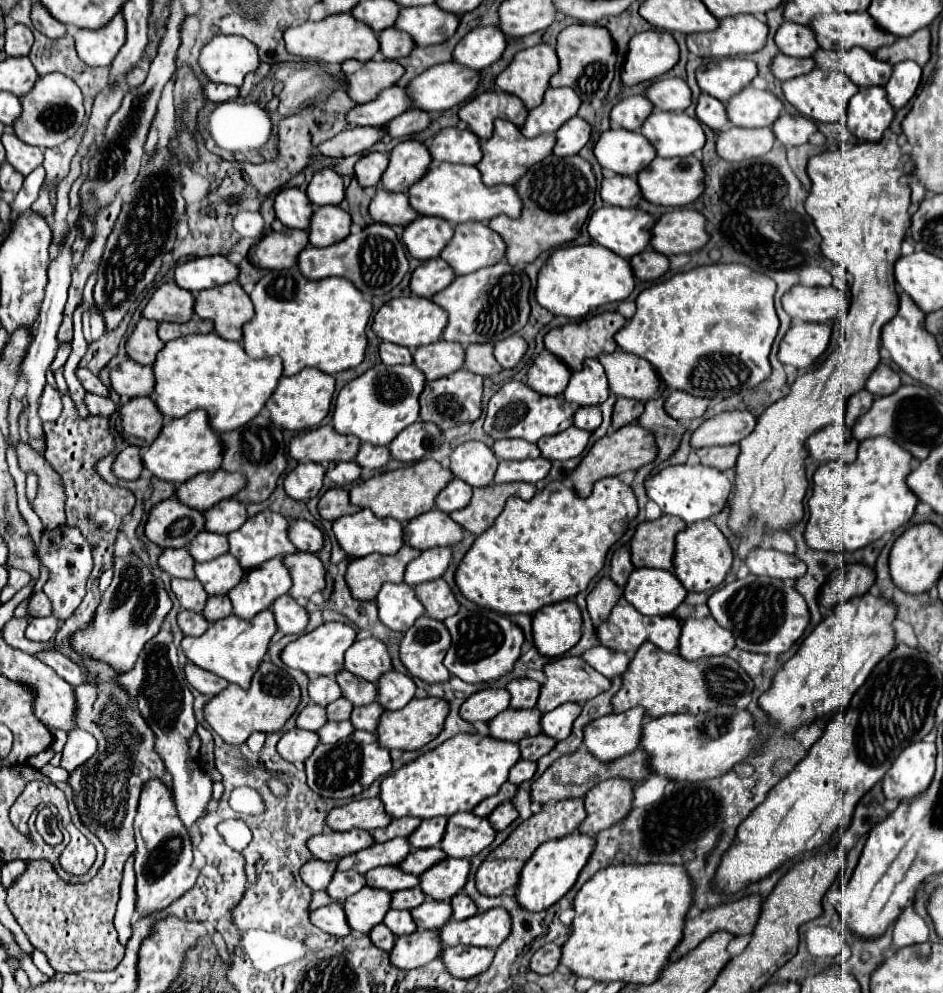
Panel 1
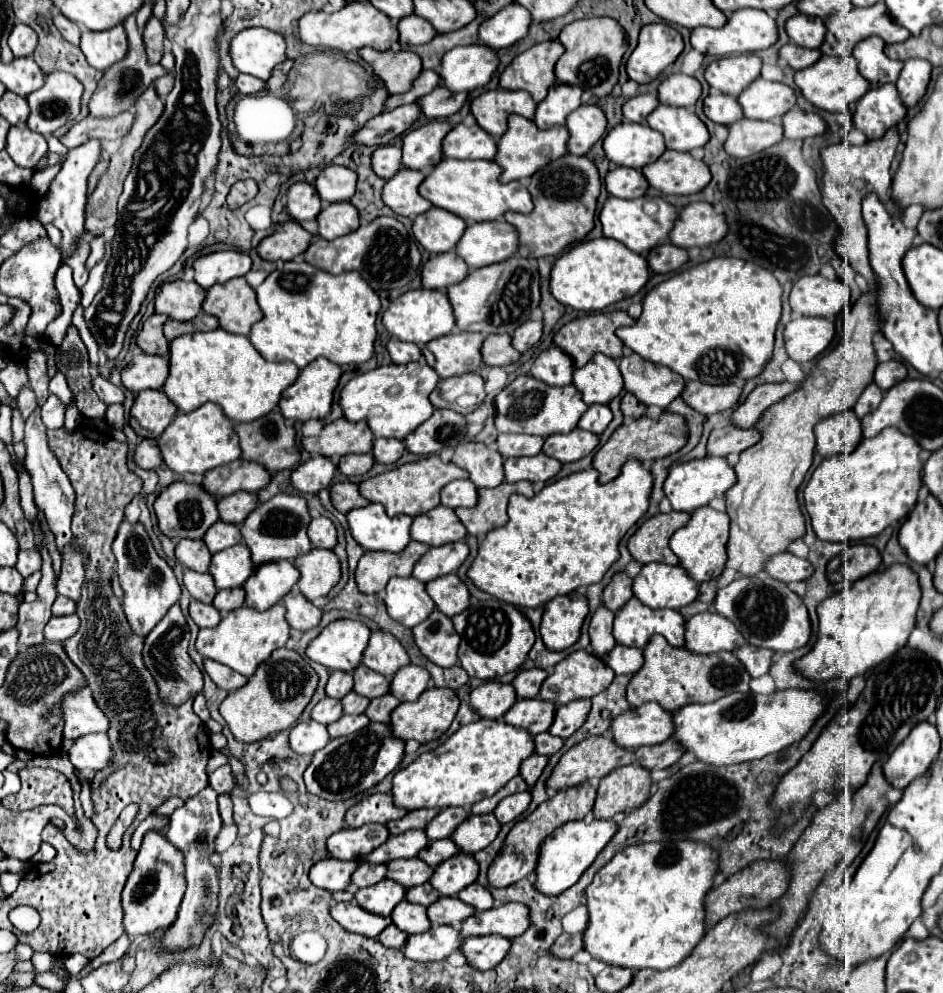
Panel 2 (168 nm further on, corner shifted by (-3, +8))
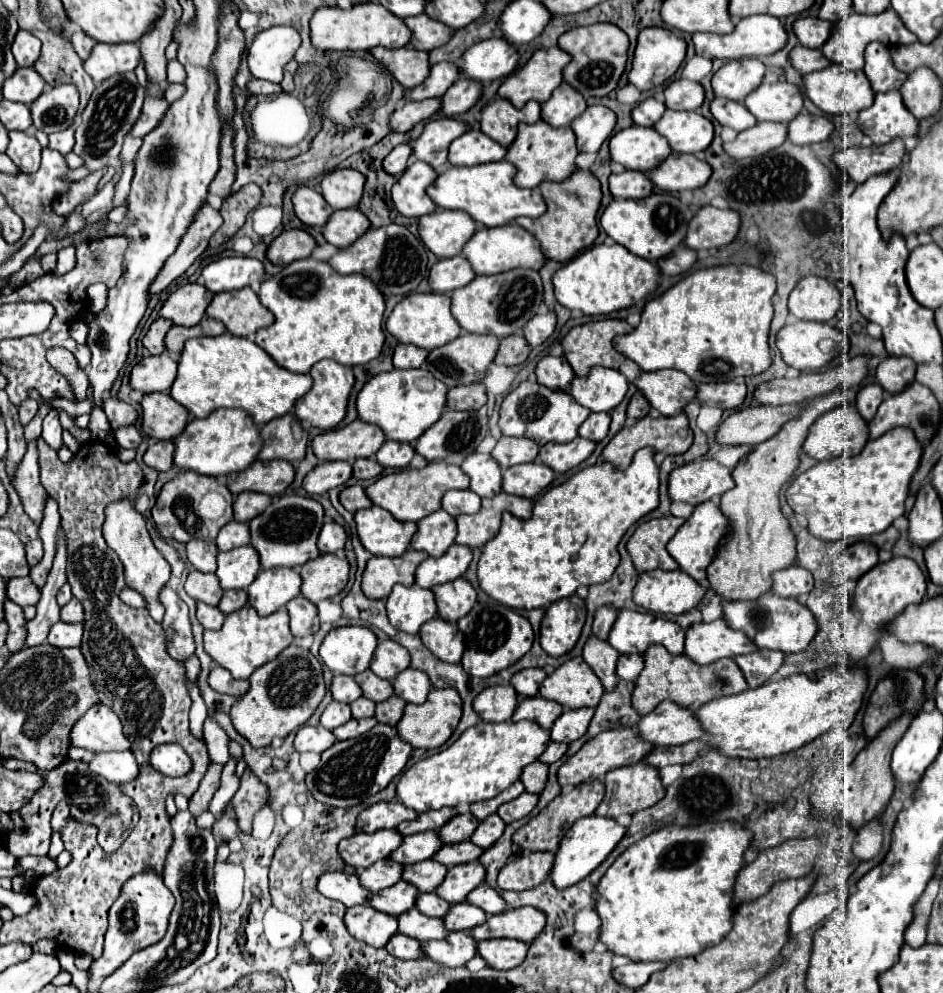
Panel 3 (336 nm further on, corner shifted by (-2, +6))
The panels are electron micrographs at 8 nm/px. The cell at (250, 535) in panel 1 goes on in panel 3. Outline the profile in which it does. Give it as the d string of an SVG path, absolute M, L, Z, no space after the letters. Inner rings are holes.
M277 496L267 506L267 510L255 516L249 522L251 528L251 546L257 550L263 568L277 568L277 566L301 566L309 558L319 556L317 550L317 536L323 526L323 508L317 500L309 496Z

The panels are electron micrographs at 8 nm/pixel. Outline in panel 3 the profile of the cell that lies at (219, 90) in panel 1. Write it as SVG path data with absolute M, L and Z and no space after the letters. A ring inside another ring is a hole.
M251 78L249 84L247 84L247 90L251 94L279 94L281 92L281 86L279 84L273 84L273 82L267 82L267 80Z

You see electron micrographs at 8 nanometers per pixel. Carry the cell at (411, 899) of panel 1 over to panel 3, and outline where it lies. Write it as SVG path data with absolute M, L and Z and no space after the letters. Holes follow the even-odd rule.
M427 892L427 894L419 894L415 900L415 906L419 912L427 914L427 916L435 916L435 918L443 918L445 912L449 910L449 904L443 902L437 894Z

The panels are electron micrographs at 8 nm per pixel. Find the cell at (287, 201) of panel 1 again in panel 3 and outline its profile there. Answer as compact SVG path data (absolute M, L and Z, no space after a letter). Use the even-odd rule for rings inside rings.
M297 186L291 200L295 216L307 226L323 226L333 212L333 208L323 200L323 196L309 186Z

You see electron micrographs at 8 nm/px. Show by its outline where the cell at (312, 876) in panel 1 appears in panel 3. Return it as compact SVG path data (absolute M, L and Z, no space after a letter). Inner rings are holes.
M327 872L319 876L317 890L331 900L343 902L345 906L357 906L367 902L369 892L359 884L355 874L349 872Z

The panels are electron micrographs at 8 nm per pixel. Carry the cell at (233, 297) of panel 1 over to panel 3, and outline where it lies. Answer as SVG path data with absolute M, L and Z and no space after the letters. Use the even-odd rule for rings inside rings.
M249 286L215 294L211 306L207 306L207 316L221 320L233 336L245 338L251 338L259 328L265 328L275 320Z

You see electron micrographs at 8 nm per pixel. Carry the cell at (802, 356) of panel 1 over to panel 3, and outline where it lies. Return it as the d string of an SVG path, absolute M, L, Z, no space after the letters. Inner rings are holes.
M823 322L787 324L777 334L777 348L787 366L797 370L819 370L831 362L837 348L843 344L843 336Z

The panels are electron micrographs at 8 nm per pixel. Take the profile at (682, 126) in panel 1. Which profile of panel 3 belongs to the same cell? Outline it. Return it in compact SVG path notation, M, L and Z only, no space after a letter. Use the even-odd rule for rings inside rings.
M665 110L653 128L665 136L671 150L679 154L701 154L713 140L713 124L699 112Z

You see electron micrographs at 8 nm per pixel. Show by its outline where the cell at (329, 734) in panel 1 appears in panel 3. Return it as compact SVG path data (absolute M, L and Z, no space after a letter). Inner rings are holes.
M351 718L349 722L345 722L343 726L335 728L333 734L337 740L349 740L349 738L357 738L361 734L365 734L367 730L371 730L377 724L375 718L363 718L363 720L355 720Z

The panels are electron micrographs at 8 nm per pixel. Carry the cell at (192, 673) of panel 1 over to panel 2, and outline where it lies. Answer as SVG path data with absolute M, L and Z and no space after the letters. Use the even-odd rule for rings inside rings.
M204 660L204 668L208 672L208 676L214 680L214 684L226 692L234 692L238 688L242 688L248 678L244 678L242 674L234 672L232 668L220 664L220 662L212 662L212 660Z

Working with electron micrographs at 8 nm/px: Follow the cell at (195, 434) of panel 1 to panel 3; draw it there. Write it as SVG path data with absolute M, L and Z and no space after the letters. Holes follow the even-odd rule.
M217 408L207 418L189 420L185 430L173 438L173 464L179 470L193 470L203 476L225 476L245 470L255 460L261 442L257 426L243 410Z

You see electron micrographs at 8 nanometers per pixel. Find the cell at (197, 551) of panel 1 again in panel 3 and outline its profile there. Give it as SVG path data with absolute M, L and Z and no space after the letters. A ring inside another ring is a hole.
M227 522L227 526L223 526L215 538L215 544L219 550L227 552L239 546L247 546L249 544L249 524L245 522Z

